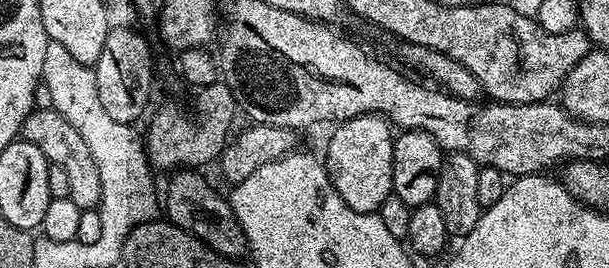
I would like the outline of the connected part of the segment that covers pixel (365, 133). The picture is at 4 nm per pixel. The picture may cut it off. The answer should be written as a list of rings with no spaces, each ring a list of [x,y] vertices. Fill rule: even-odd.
[[[356,116],[345,120],[328,140],[328,177],[332,179],[334,190],[350,206],[350,210],[379,213],[382,202],[393,195],[392,191],[392,141],[393,125],[383,116]]]

